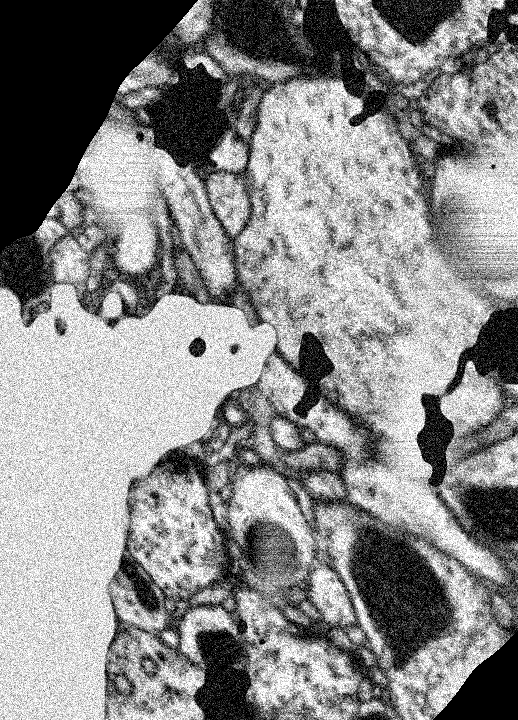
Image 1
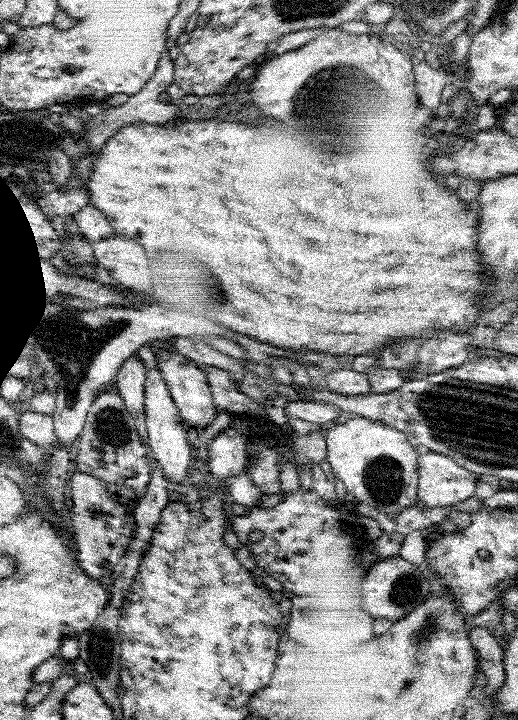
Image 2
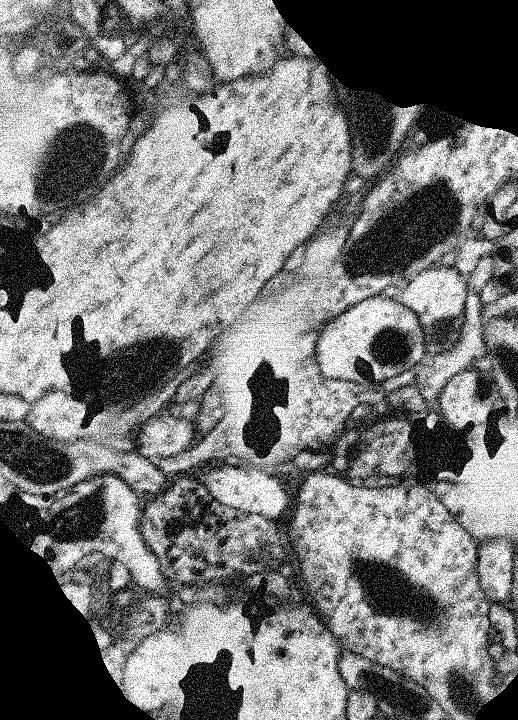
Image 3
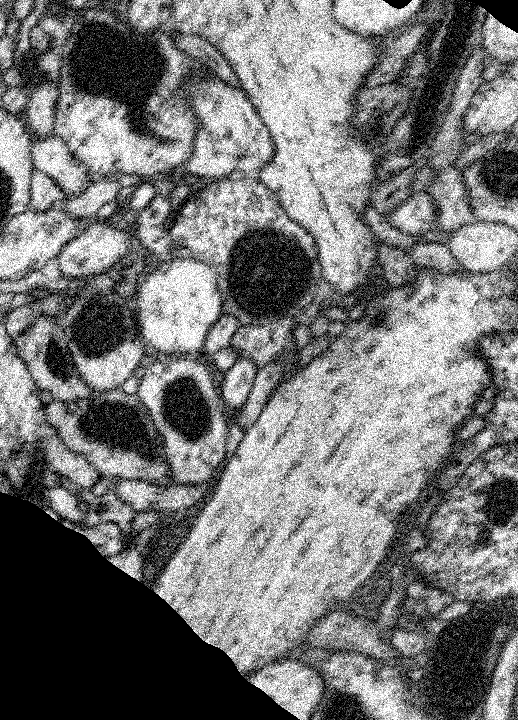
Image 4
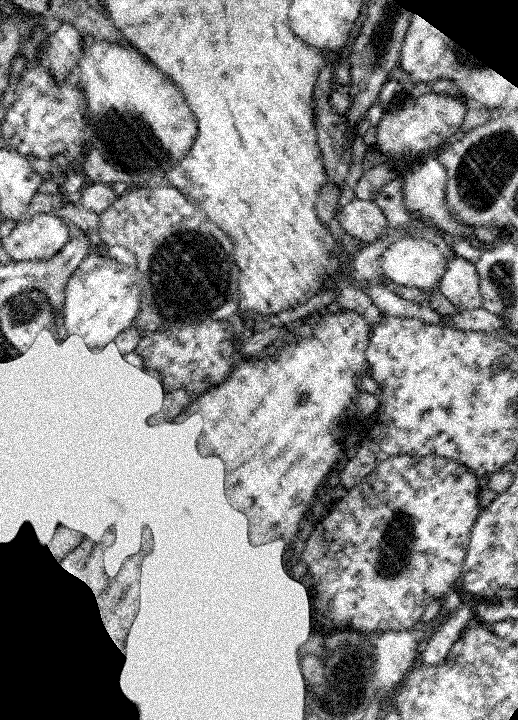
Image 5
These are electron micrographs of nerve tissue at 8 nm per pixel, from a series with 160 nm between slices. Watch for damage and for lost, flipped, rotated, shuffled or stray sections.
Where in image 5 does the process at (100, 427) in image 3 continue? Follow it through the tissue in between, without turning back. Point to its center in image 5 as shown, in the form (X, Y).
(416, 262)

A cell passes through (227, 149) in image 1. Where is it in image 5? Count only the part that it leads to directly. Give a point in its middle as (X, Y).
(460, 285)

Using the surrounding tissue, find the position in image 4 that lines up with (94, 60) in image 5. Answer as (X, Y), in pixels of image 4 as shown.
(159, 59)

